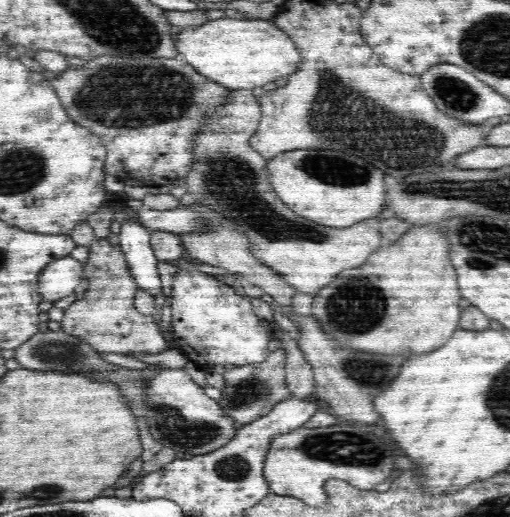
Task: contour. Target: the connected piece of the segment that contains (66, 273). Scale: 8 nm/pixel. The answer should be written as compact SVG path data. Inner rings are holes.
M73 257L57 258L39 273L36 289L44 300L64 304L73 298L83 271L84 264Z

